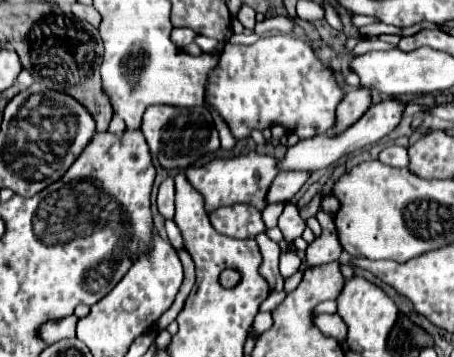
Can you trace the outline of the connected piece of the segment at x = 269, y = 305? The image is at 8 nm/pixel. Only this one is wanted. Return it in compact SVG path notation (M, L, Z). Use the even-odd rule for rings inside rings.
M272 292L264 302L262 302L262 306L260 306L260 312L272 312L278 304L280 304L280 300L286 296L286 292Z

